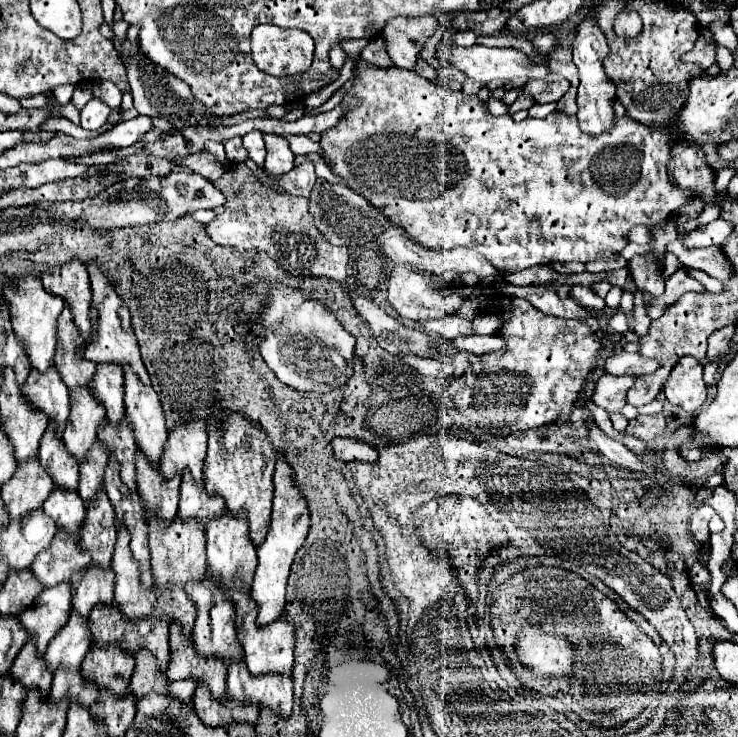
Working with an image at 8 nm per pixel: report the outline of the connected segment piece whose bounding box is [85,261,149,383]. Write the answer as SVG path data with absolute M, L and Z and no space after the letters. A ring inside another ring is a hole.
M93 261L87 263L87 271L89 271L89 279L91 279L91 291L93 291L91 313L89 313L89 317L93 321L93 329L91 329L89 345L85 349L85 357L95 361L95 363L117 363L117 365L129 363L133 367L133 371L137 371L137 375L145 383L149 383L147 369L145 369L141 355L139 355L137 337L135 337L133 327L131 327L131 313L129 313L125 301L115 293L111 281L105 277L105 273Z

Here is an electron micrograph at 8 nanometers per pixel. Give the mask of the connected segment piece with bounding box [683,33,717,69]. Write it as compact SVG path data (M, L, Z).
M699 33L699 39L697 39L693 51L685 53L683 61L687 61L687 63L699 63L703 69L707 69L707 67L711 67L715 63L715 53L717 53L717 45L709 43L703 37L703 33Z

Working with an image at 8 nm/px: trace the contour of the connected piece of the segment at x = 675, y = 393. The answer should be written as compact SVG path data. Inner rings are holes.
M683 357L663 385L663 393L671 405L679 405L689 413L697 413L707 399L703 365L693 357Z

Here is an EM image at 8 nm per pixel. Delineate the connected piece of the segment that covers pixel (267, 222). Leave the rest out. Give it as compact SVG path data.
M239 163L237 167L225 171L225 175L215 183L217 189L225 191L227 203L225 213L217 215L207 225L207 233L219 245L255 249L269 253L287 273L297 277L329 277L345 283L347 267L347 247L335 247L321 239L317 227L313 227L313 217L307 211L309 201L305 197L293 197L285 191L277 191L265 183L253 171Z

